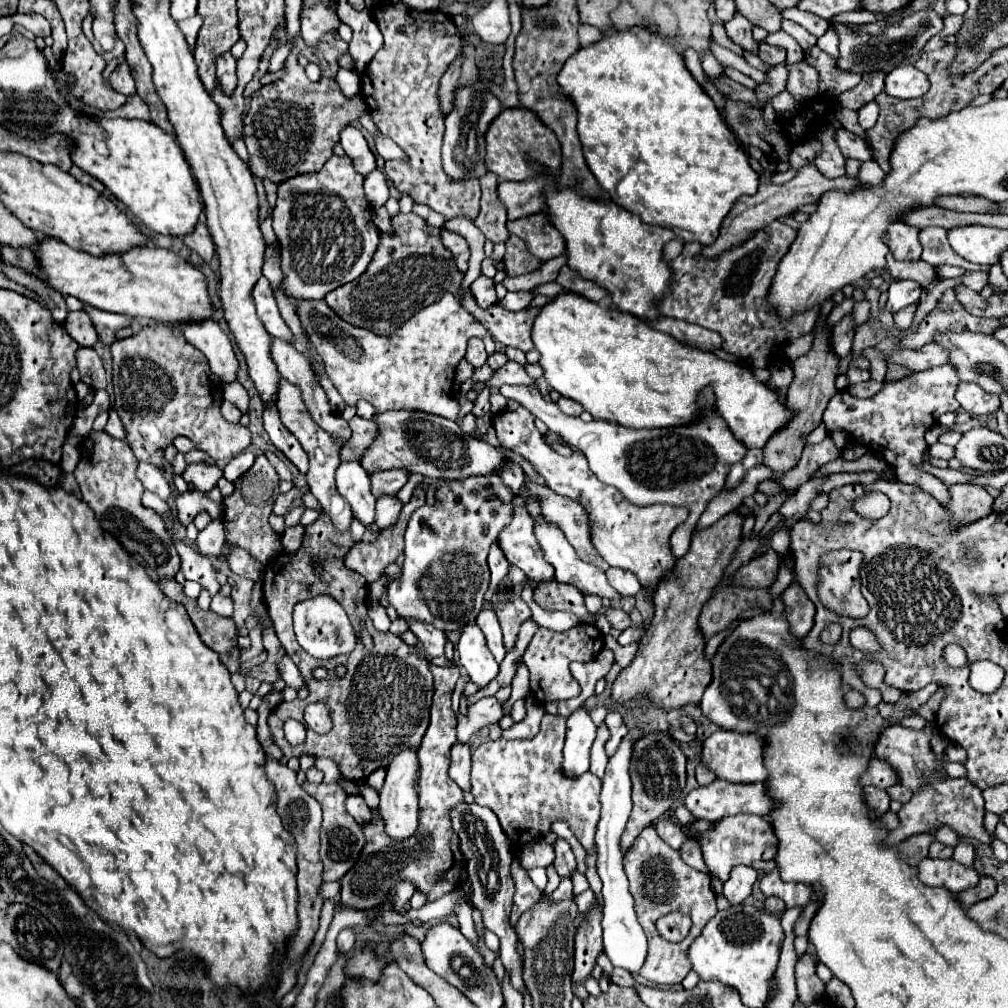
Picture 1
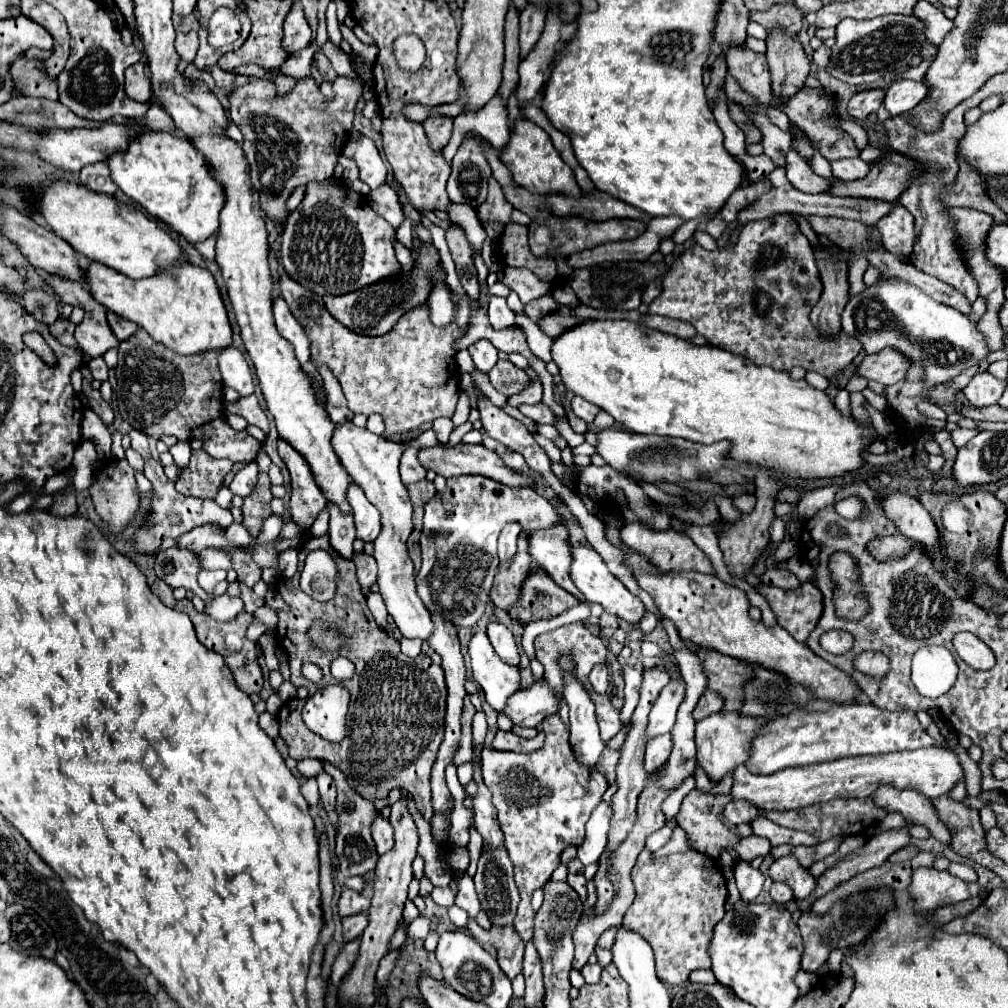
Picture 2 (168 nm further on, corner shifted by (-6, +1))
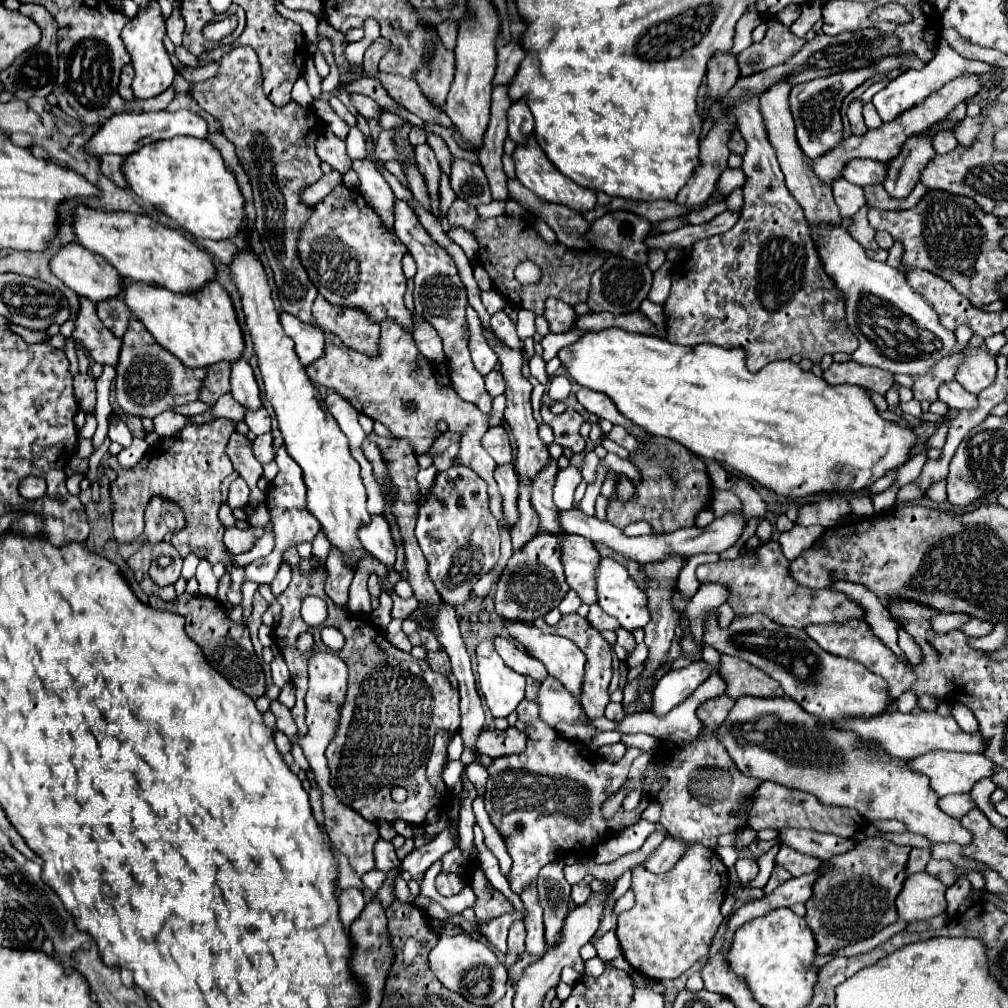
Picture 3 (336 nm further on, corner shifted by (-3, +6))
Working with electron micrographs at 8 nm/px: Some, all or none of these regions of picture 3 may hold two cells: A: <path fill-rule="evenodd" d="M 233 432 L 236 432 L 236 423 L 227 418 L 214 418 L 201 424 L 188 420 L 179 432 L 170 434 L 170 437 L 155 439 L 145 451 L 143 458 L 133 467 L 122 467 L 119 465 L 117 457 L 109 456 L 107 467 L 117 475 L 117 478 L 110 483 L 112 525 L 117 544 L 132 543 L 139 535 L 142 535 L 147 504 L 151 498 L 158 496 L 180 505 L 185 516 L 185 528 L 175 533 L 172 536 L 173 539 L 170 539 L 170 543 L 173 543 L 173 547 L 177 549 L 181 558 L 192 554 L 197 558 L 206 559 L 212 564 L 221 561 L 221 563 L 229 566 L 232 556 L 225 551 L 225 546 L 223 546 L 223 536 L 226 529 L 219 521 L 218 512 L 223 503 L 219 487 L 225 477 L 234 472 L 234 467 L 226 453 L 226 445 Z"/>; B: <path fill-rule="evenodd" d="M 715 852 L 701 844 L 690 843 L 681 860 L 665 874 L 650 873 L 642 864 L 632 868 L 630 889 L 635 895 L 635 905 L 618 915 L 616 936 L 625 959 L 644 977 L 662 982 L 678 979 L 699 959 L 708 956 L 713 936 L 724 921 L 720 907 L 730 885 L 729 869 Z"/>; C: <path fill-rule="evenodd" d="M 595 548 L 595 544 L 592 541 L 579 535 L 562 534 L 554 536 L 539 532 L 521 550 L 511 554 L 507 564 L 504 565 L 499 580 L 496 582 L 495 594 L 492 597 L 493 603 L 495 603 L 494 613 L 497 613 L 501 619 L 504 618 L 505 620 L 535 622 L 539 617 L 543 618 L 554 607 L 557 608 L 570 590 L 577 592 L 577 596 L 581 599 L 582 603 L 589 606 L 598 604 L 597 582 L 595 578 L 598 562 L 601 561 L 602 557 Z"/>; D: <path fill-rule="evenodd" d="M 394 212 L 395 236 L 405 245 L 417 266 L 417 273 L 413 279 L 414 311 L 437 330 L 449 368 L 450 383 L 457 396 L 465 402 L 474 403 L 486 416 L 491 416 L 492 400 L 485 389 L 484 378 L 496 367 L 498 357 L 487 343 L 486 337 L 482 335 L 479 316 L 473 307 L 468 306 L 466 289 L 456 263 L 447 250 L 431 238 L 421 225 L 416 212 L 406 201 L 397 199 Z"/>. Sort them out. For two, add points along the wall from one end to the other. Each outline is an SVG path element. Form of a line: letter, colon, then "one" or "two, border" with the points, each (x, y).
A: one
B: one
C: two, border (556, 536), (555, 538), (561, 551), (561, 567), (570, 589)
D: two, border (467, 305), (465, 307), (465, 316), (469, 329), (467, 346), (472, 365), (483, 378)

